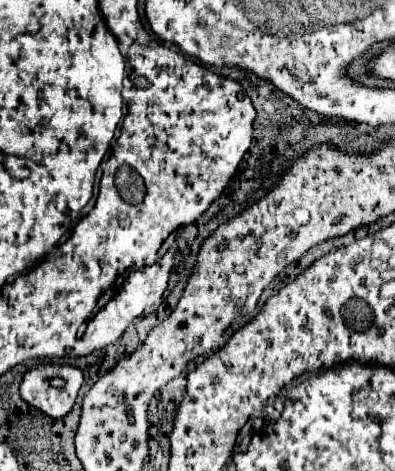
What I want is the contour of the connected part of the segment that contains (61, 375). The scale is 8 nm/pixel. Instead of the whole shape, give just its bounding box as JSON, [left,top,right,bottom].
[20,364,84,420]

